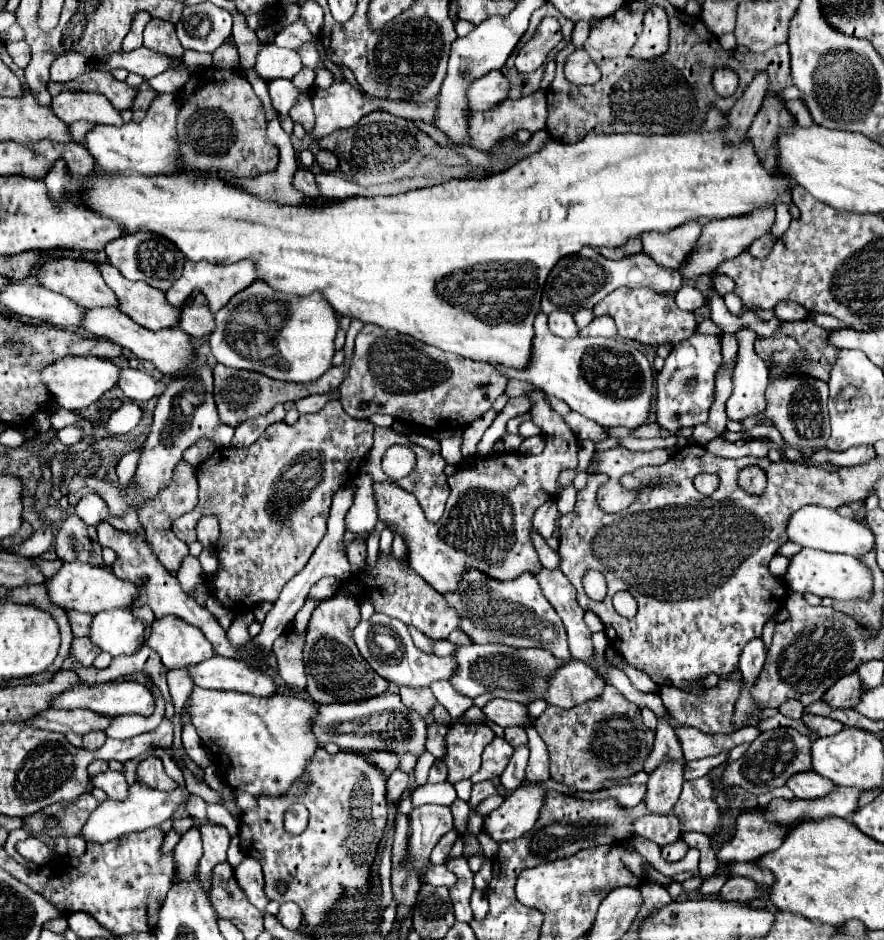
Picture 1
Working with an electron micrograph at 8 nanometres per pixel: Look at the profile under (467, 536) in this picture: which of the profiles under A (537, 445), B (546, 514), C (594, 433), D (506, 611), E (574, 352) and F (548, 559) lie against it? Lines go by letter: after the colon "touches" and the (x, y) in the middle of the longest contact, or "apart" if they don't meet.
A: touches (540, 452)
B: touches (540, 506)
C: touches (572, 430)
D: touches (486, 574)
E: touches (543, 391)
F: touches (533, 547)

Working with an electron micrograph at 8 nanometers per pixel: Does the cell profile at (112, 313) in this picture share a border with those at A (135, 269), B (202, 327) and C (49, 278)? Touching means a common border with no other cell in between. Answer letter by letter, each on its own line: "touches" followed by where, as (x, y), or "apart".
A: apart
B: touches (182, 330)
C: touches (101, 306)

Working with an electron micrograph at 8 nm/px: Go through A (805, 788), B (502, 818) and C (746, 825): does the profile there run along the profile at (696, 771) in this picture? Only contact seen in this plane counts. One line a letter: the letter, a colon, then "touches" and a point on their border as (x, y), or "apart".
A: apart
B: apart
C: apart

